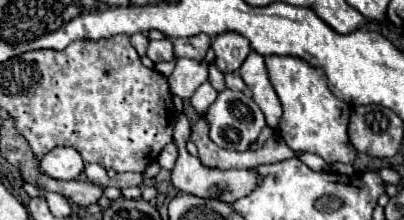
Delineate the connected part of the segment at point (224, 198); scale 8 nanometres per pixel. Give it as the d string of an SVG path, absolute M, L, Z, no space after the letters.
M178 116L176 118L173 130L173 141L177 144L178 156L171 172L171 182L177 190L185 192L185 194L193 194L193 196L201 196L201 198L217 198L221 202L233 204L235 200L247 196L255 184L259 184L259 176L255 176L255 170L215 170L215 168L203 168L203 164L199 164L197 156L191 156L187 152L186 144L190 136L191 124L186 116Z

